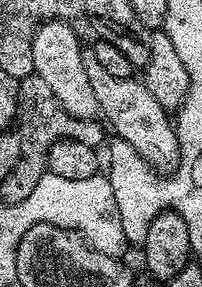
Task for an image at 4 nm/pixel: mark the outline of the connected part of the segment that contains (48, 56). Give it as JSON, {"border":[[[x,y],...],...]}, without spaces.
{"border":[[[45,20],[35,31],[33,38],[34,75],[45,78],[49,90],[57,94],[57,100],[82,120],[94,120],[99,116],[97,97],[93,94],[93,86],[89,86],[89,74],[83,61],[84,45],[79,45],[79,36],[71,29],[72,25],[65,20]]]}

